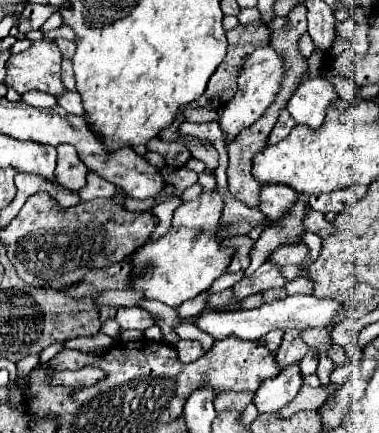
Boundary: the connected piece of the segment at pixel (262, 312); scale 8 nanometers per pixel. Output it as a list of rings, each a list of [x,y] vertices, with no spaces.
[[[287,295],[285,299],[263,303],[257,309],[239,309],[239,311],[219,311],[219,309],[205,309],[197,319],[195,325],[209,333],[215,341],[227,339],[229,335],[237,335],[239,339],[251,339],[251,335],[257,335],[257,339],[273,329],[305,329],[305,327],[329,327],[331,321],[337,317],[341,305],[331,299],[317,299],[313,295]]]

